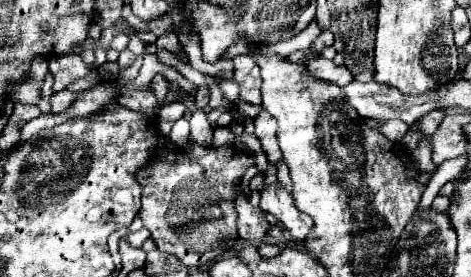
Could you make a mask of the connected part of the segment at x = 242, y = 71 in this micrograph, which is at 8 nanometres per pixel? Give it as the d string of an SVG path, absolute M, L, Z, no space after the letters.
M240 55L234 59L234 67L236 67L234 79L240 85L240 99L252 105L260 105L262 77L260 77L258 63L248 55Z

